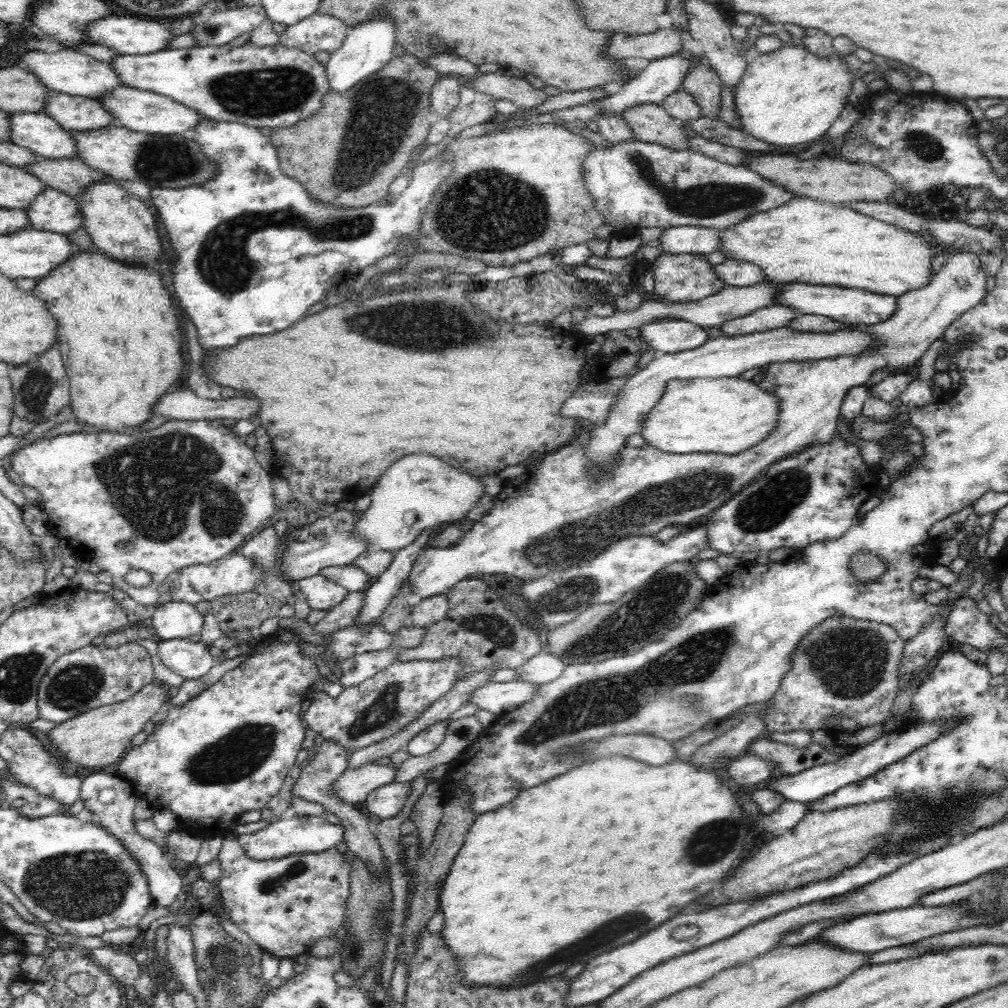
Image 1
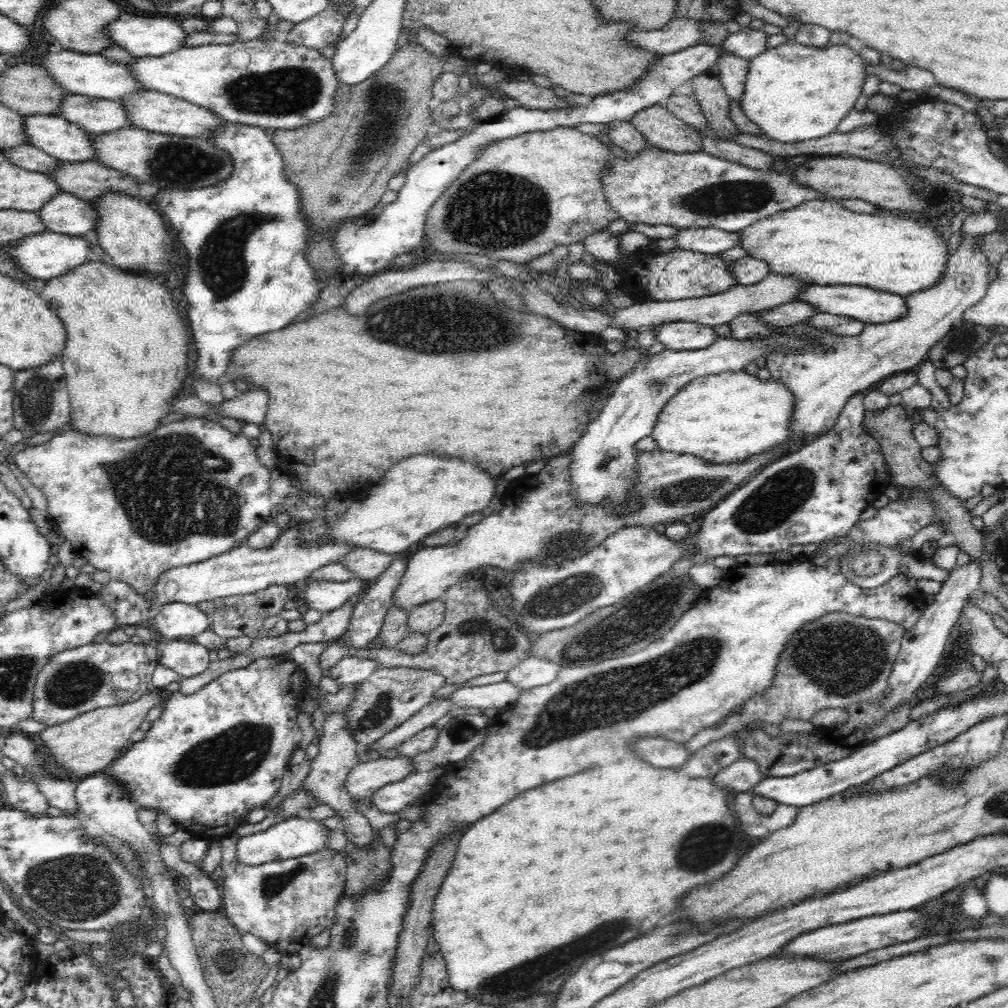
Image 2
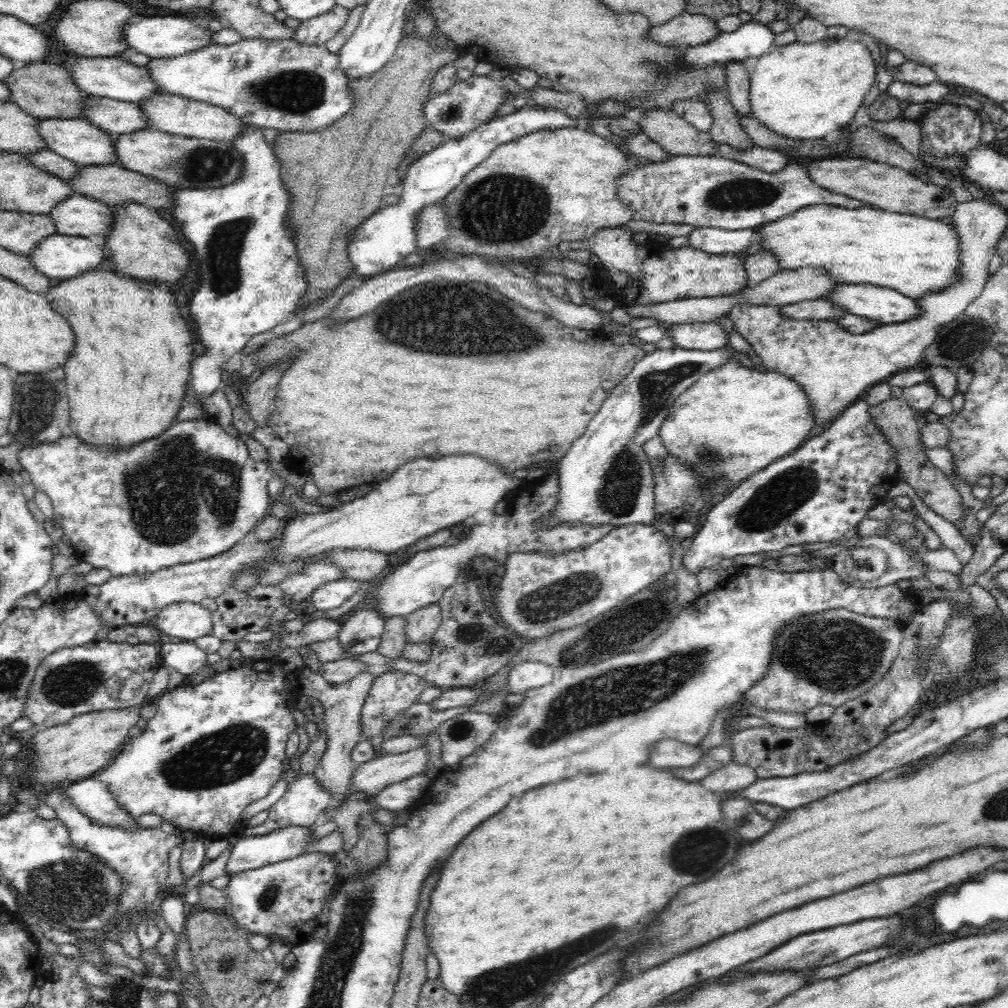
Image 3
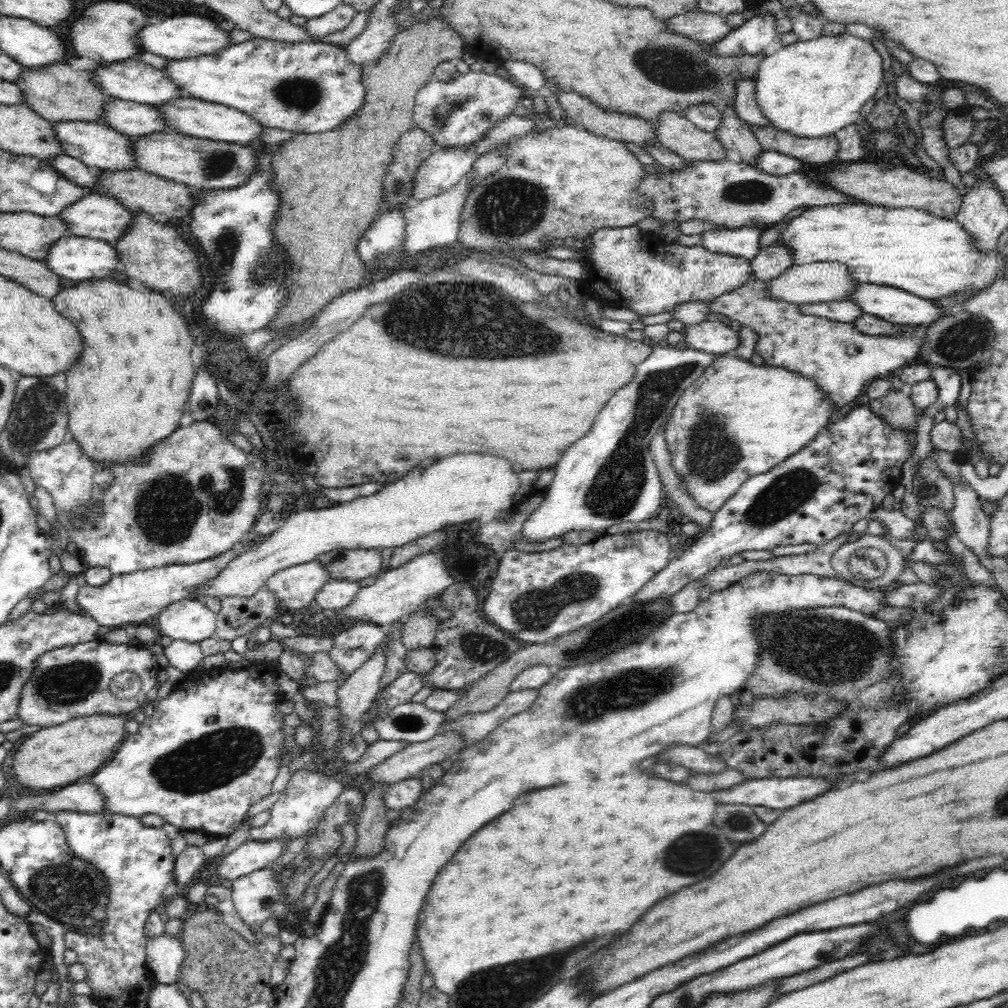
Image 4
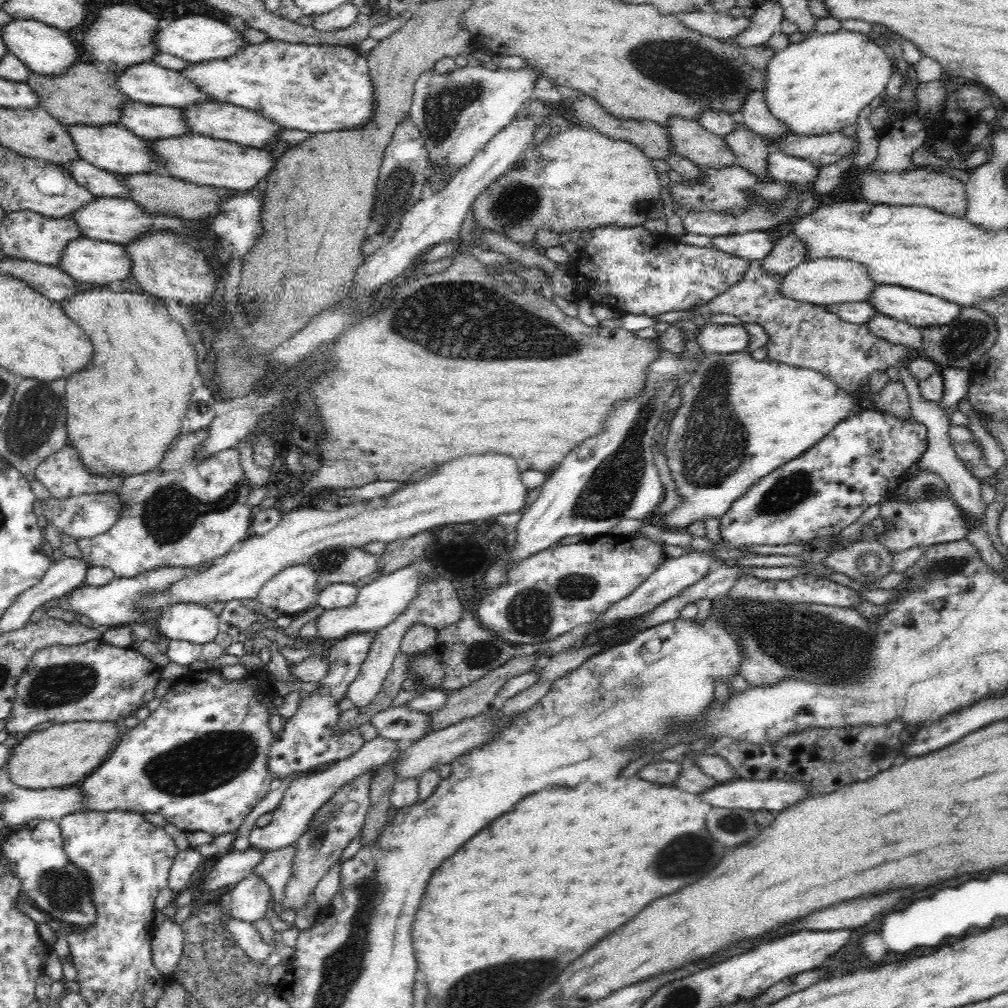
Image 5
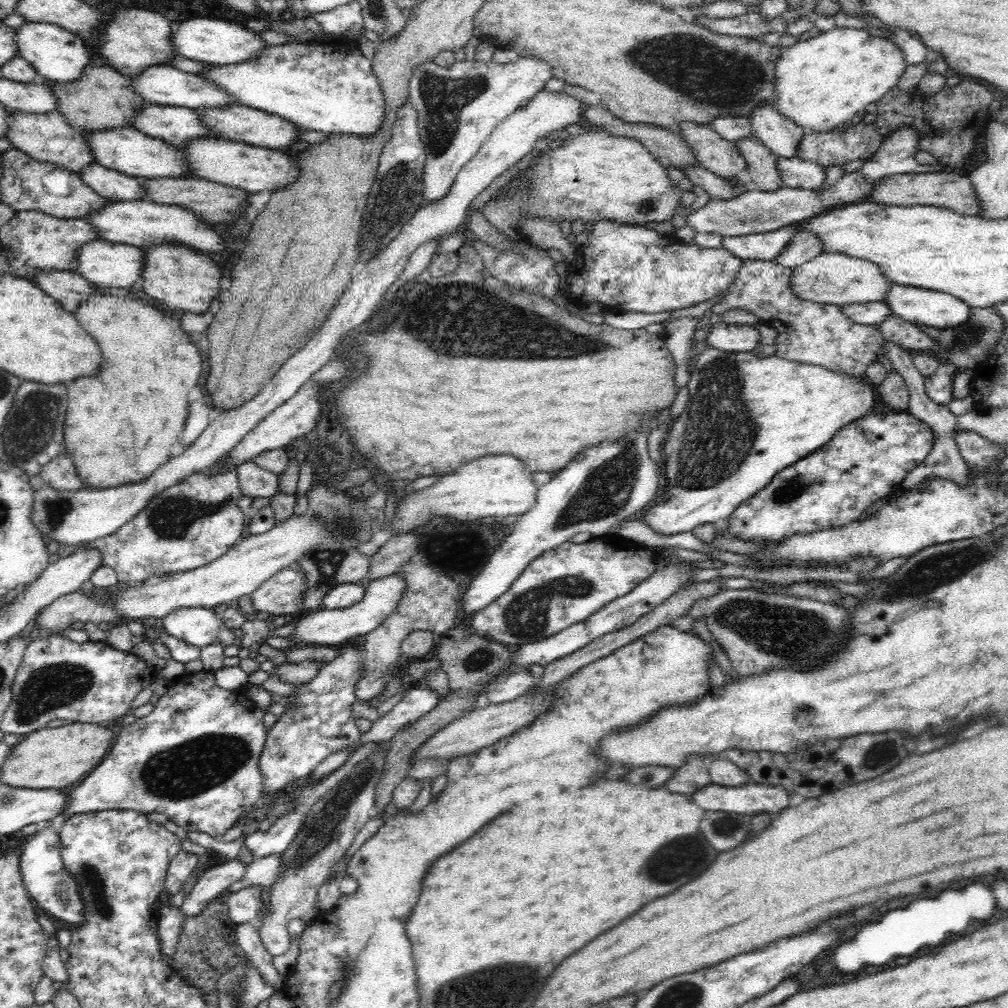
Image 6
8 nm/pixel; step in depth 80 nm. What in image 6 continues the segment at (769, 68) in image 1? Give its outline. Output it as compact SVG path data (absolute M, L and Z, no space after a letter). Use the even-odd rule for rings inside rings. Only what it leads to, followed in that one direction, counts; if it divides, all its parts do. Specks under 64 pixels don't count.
M841 27L822 31L815 37L783 49L774 64L776 81L772 105L782 116L801 126L805 133L840 131L850 126L853 116L869 104L880 101L888 90L896 86L907 66L902 51L891 41L872 37L864 29Z

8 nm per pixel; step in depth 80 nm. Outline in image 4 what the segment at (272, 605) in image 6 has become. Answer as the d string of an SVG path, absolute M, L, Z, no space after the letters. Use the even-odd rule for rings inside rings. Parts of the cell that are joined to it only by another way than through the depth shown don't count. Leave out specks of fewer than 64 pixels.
M315 559L276 572L268 579L264 588L270 589L283 609L300 610L314 603L314 596L321 586L332 580L330 572Z

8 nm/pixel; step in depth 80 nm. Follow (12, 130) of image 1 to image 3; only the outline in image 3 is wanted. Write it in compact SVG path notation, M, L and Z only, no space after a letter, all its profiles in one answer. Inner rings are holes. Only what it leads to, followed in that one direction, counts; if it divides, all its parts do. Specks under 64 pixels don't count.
M78 117L72 119L38 119L36 126L47 150L52 150L62 158L79 166L114 165L116 162L113 138L101 132L96 126L92 126L86 119L79 119Z

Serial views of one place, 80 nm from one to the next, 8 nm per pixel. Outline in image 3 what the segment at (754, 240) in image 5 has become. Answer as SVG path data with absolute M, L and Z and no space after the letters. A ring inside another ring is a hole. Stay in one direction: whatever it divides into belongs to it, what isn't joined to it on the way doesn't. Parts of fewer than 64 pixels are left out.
M694 227L688 232L684 246L713 255L736 255L746 250L754 236L754 229L724 230L714 227Z

